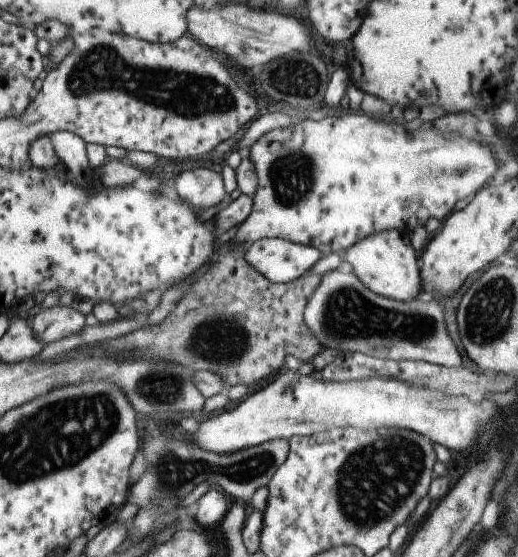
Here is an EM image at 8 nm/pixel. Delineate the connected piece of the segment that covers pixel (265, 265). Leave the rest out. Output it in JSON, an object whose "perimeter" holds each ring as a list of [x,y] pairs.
{"perimeter":[[[284,237],[256,241],[248,246],[246,253],[248,263],[254,269],[258,269],[273,282],[282,284],[298,281],[322,260],[320,249],[288,241]]]}

